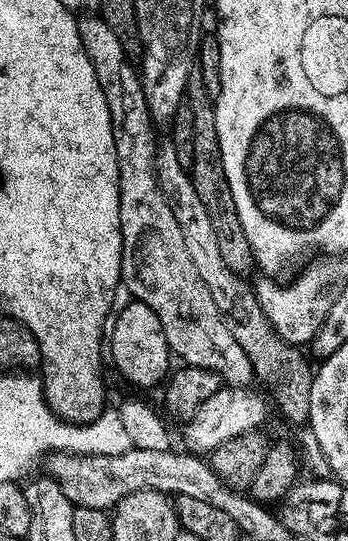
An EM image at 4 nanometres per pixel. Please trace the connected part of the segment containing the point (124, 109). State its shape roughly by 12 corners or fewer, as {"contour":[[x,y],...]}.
{"contour":[[101,16],[78,30],[112,119],[121,284],[171,354],[255,380],[160,191],[139,70]]}

